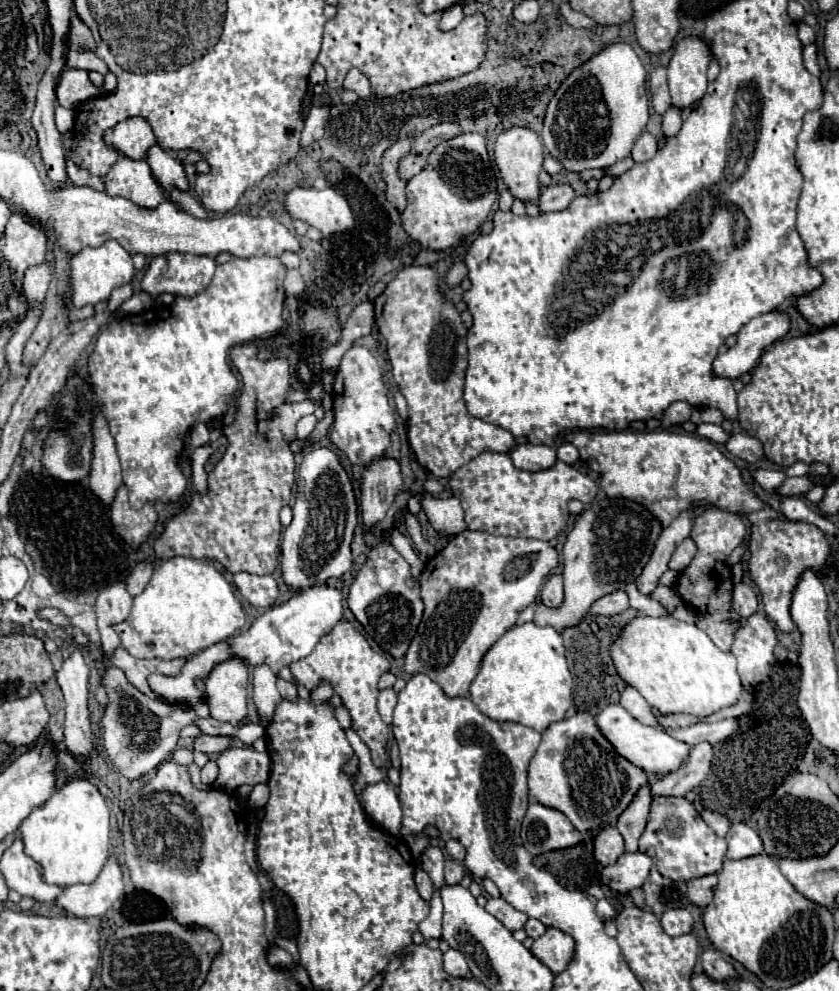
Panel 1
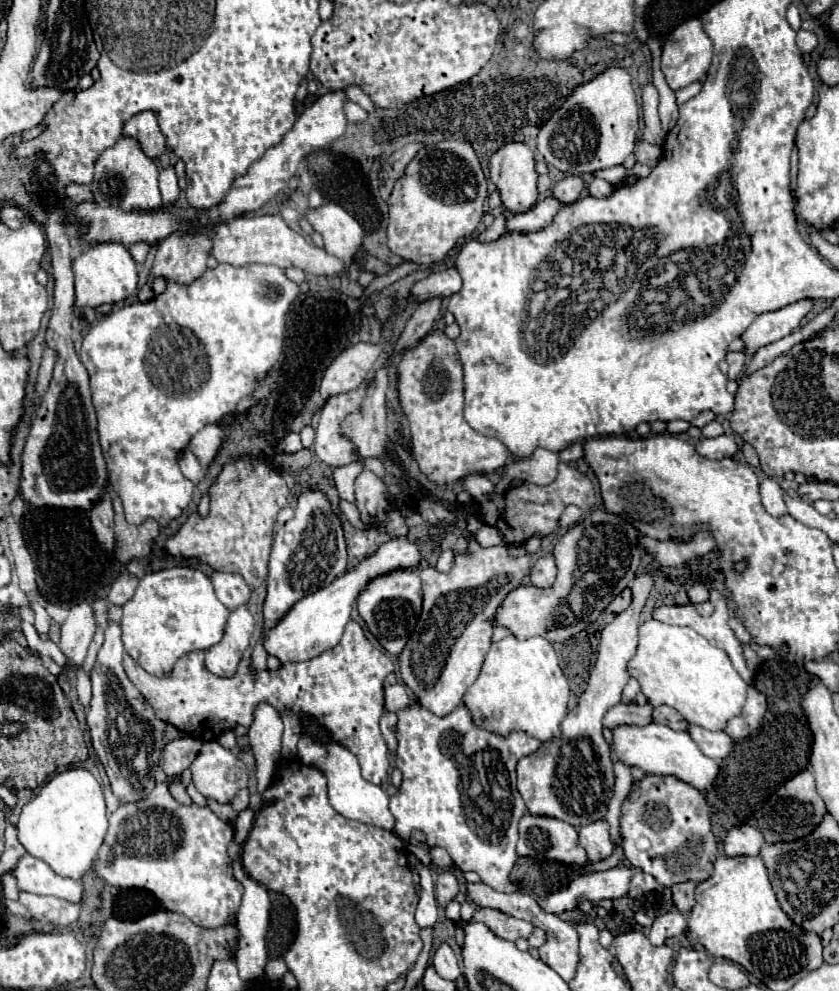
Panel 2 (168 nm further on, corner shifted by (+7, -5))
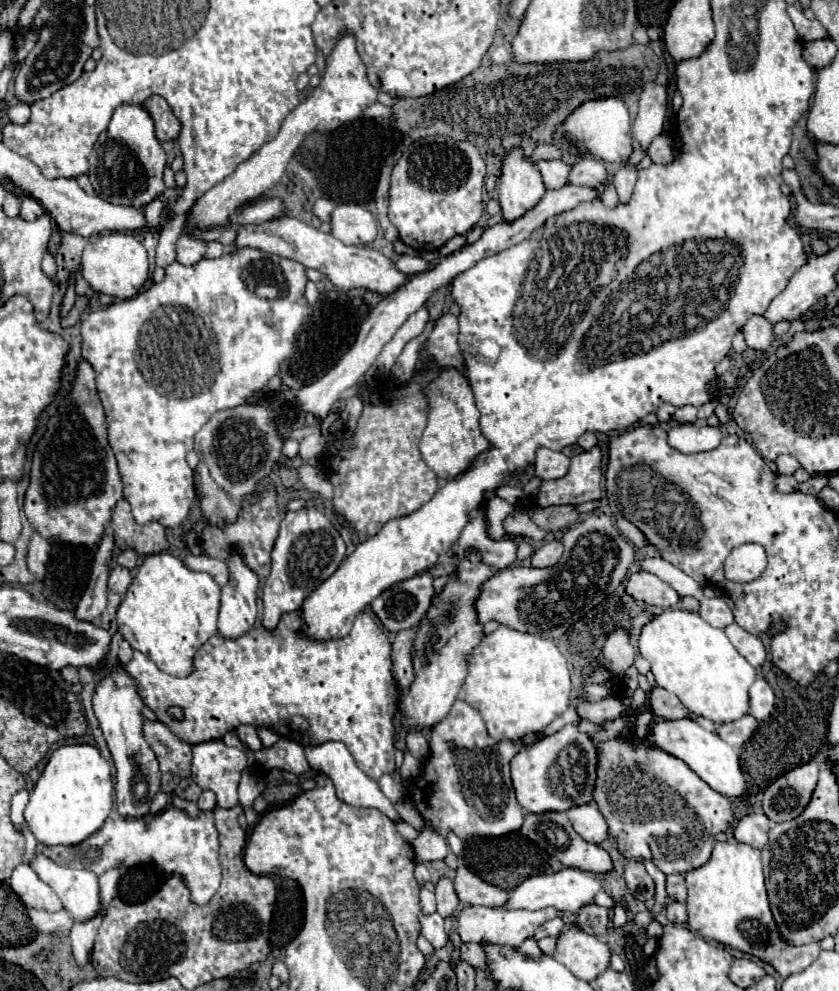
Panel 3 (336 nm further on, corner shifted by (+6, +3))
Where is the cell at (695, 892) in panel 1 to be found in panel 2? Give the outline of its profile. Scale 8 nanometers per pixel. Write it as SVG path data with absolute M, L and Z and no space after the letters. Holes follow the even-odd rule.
M685 881L685 883L677 883L677 885L671 887L673 901L675 901L675 905L681 913L689 913L693 909L693 905L695 905L695 887L697 887L695 881Z

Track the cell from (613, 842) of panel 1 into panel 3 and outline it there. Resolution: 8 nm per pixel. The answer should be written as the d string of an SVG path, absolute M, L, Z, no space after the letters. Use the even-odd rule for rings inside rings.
M586 803L586 805L576 805L572 809L566 811L574 831L586 839L588 843L602 843L604 839L608 839L608 825L604 821L604 817L600 815L598 807L594 803Z

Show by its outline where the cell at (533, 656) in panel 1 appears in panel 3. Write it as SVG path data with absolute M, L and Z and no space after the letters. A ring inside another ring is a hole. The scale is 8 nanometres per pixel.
M500 625L470 653L468 675L458 699L478 709L492 739L506 741L548 727L568 709L570 691L572 685L566 657L552 639Z

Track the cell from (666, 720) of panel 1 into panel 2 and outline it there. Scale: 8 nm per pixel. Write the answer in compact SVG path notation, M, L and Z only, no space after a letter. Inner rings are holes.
M619 703L615 707L611 707L607 713L605 713L605 719L603 719L603 725L613 729L617 725L637 725L637 727L643 727L643 725L649 725L653 723L653 709L651 705L637 705L637 703L631 703L631 705L625 705L625 703Z

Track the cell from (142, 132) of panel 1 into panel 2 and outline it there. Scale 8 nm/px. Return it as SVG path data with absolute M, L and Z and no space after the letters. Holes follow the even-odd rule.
M143 111L137 113L135 117L131 117L121 131L123 137L133 137L139 141L143 153L149 159L159 157L167 147L165 147L165 137L159 131L159 125L155 121L155 115L151 111Z

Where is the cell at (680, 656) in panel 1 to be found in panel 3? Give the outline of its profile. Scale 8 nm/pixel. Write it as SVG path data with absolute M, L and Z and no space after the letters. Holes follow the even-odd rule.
M662 611L640 633L640 653L650 661L656 685L674 693L692 713L714 723L736 721L750 709L748 689L756 681L756 669L736 651L724 629L712 627L698 613Z

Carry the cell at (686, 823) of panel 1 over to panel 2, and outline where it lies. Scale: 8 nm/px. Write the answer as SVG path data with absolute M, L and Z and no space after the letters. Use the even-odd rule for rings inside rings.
M645 775L633 785L621 807L621 837L627 861L671 887L681 881L701 883L713 875L713 863L719 857L717 841L709 823L711 807L703 795L675 779Z

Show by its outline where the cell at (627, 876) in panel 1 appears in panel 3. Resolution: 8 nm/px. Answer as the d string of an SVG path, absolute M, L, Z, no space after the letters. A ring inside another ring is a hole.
M562 869L552 875L536 875L528 877L524 883L514 887L506 899L506 903L500 909L544 909L544 907L556 907L558 911L570 911L576 913L580 907L592 903L594 895L602 889L600 877L580 871L580 869Z

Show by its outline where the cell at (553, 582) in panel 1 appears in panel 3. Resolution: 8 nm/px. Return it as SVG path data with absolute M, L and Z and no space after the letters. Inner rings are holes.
M552 539L546 541L540 549L536 549L536 553L532 555L532 565L534 567L552 567L558 563L562 555L562 543L560 539Z

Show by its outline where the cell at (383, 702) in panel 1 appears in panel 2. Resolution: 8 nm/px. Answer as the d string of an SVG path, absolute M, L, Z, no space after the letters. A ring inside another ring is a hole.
M385 709L383 715L381 715L379 725L381 725L381 733L383 733L383 737L385 737L387 747L389 747L391 753L395 753L395 747L397 747L397 739L395 739L395 733L393 733L395 723L397 723L397 715L395 715L393 711L387 711L387 709Z

